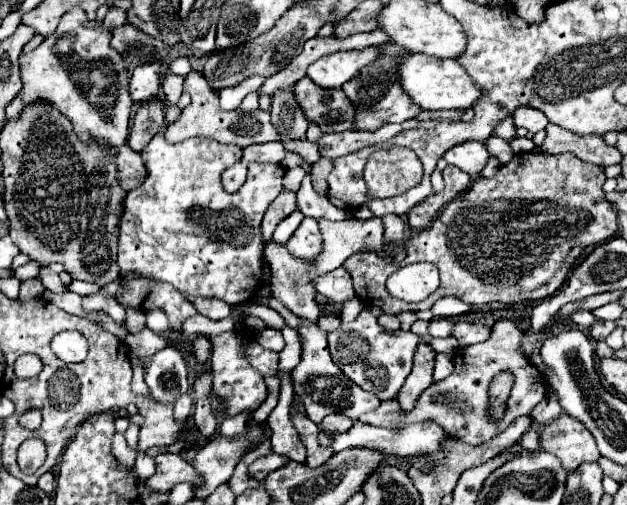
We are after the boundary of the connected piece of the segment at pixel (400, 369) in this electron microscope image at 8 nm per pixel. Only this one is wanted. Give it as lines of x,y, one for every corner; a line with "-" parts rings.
364,308
356,322
340,326
338,330
328,334
328,346
334,364
362,390
376,394
380,400
392,400
400,392
406,376
412,368
412,356
420,342
418,334
404,330
384,330
378,324
376,308

